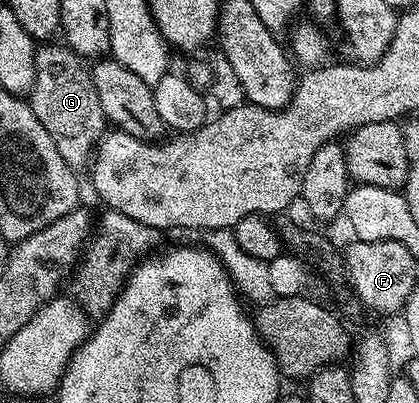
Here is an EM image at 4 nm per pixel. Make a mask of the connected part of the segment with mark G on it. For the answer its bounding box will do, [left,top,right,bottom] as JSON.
[30,43,100,168]

